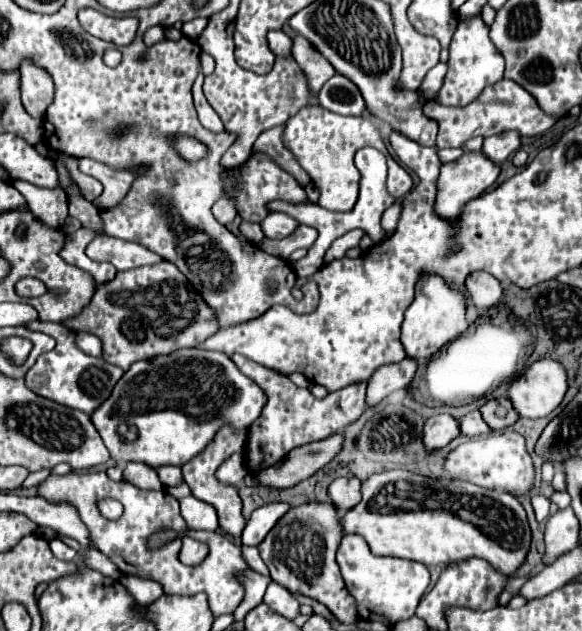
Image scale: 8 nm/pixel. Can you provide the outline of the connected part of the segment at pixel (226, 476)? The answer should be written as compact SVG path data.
M233 453L217 471L217 479L221 479L223 483L231 483L231 485L239 485L245 475L247 475L247 467L245 467L245 459L241 453Z

